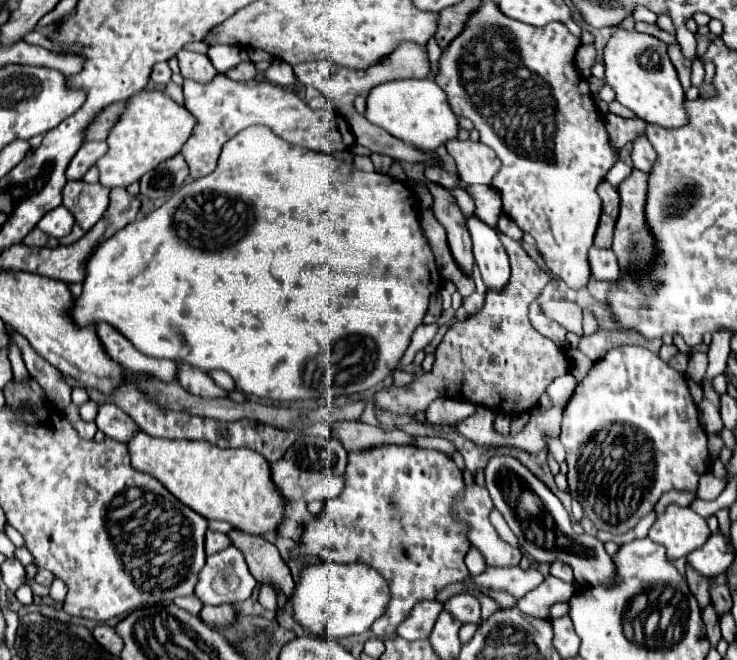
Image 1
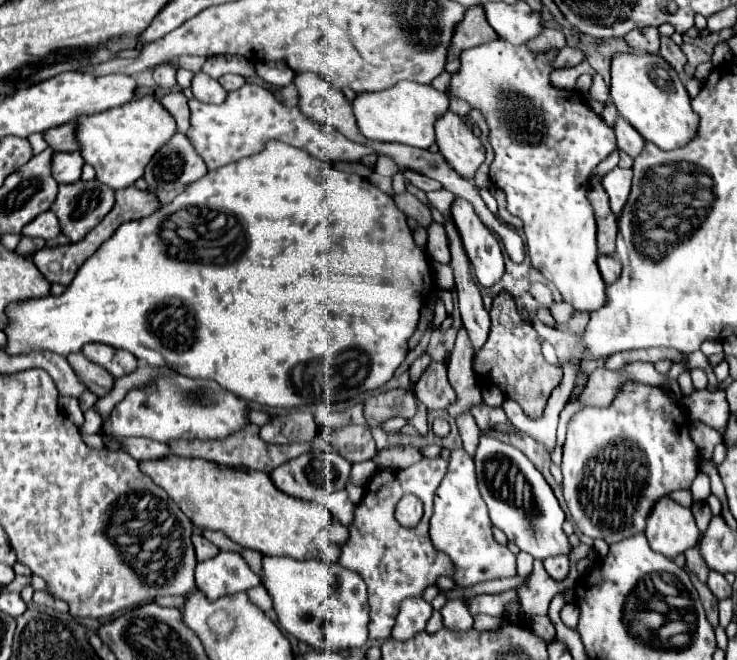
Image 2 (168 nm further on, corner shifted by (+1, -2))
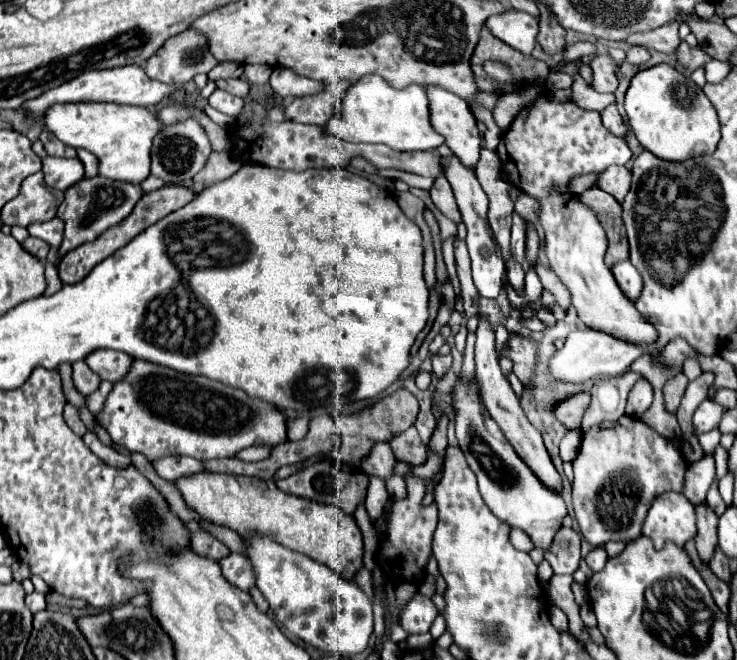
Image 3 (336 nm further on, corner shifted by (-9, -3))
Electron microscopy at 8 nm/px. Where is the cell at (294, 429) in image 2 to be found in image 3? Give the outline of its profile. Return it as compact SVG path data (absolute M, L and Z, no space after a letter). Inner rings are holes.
M250 446L246 450L242 450L240 454L236 454L238 458L242 460L250 460L250 462L256 462L256 460L262 460L262 458L268 458L272 452L272 448L268 446Z

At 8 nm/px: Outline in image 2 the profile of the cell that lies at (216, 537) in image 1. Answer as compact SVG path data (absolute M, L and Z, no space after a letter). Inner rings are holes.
M192 535L192 543L194 543L194 549L196 549L196 559L198 559L198 561L212 559L212 557L218 555L218 551L220 551L214 543L210 543L208 539L204 539L202 535Z

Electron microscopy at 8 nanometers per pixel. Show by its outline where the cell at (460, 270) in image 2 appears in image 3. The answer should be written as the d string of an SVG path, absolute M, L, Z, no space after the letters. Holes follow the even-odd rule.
M478 314L478 320L480 322L478 322L478 330L476 330L476 380L478 380L478 386L480 386L480 400L488 408L488 414L500 426L504 438L512 444L516 454L536 472L536 476L540 476L540 480L550 484L550 488L552 486L558 488L558 492L560 492L562 480L560 480L560 474L556 472L556 468L554 468L554 464L552 464L552 460L550 460L550 456L546 452L546 446L542 442L542 434L524 416L514 390L510 388L508 380L504 378L504 374L500 370L498 356L496 356L496 334L494 334L494 328L492 328L492 324L490 324L486 314Z

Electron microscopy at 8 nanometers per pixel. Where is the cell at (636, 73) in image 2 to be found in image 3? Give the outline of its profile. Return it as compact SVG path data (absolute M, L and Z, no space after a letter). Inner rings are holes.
M656 64L636 72L630 80L624 108L638 142L662 160L686 160L712 154L720 140L718 116L710 100L704 96L702 88L676 72L670 64Z

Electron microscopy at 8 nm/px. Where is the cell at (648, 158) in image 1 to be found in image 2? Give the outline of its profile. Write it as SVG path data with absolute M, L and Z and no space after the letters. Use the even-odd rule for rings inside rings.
M618 117L614 121L614 135L616 135L616 141L618 141L618 149L624 151L624 153L628 153L630 157L636 157L642 151L642 147L644 147L644 139L622 117Z

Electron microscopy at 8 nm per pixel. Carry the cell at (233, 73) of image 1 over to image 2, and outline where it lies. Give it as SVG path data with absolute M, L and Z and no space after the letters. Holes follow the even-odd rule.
M222 75L222 77L218 79L218 83L220 83L226 91L234 91L234 89L240 89L246 81L244 81L244 77L240 77L240 75Z

